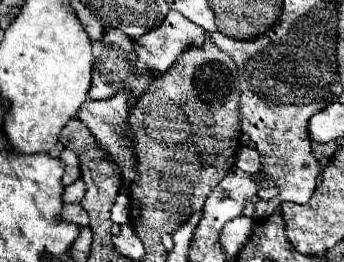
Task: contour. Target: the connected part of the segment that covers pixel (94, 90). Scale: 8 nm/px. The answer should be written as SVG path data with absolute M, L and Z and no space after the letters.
M106 26L104 34L100 38L100 42L106 46L104 52L104 62L94 62L92 66L92 86L88 92L90 100L108 100L112 96L116 96L120 90L130 88L130 100L128 100L128 108L132 110L136 100L144 94L144 90L150 86L150 82L158 76L156 72L138 72L136 68L136 50L134 50L134 40L130 36L126 36L122 30Z

